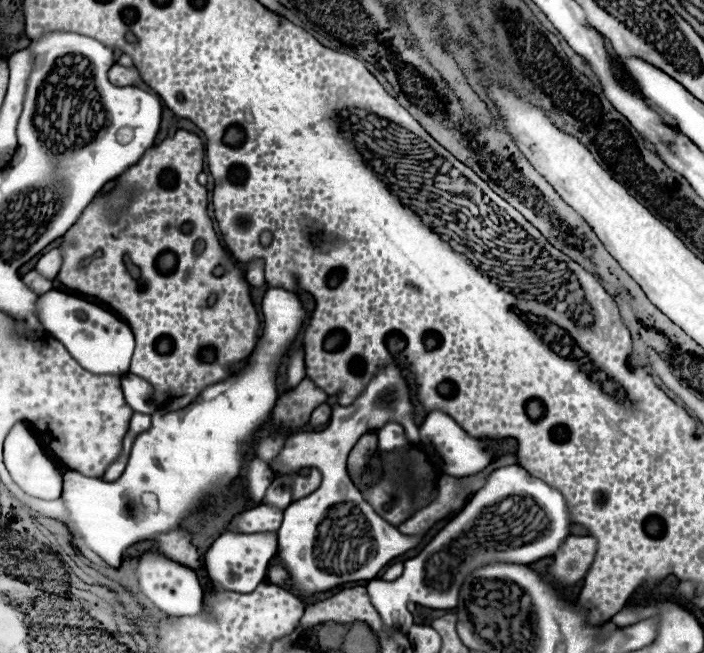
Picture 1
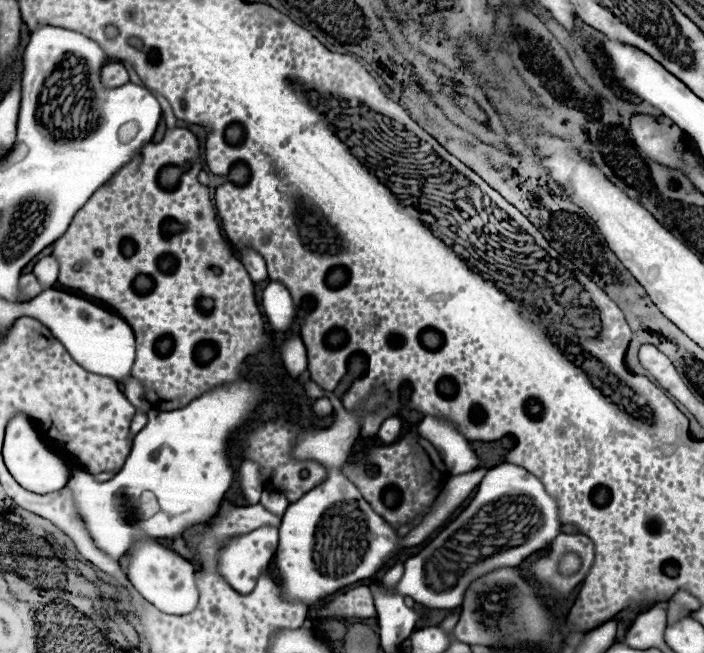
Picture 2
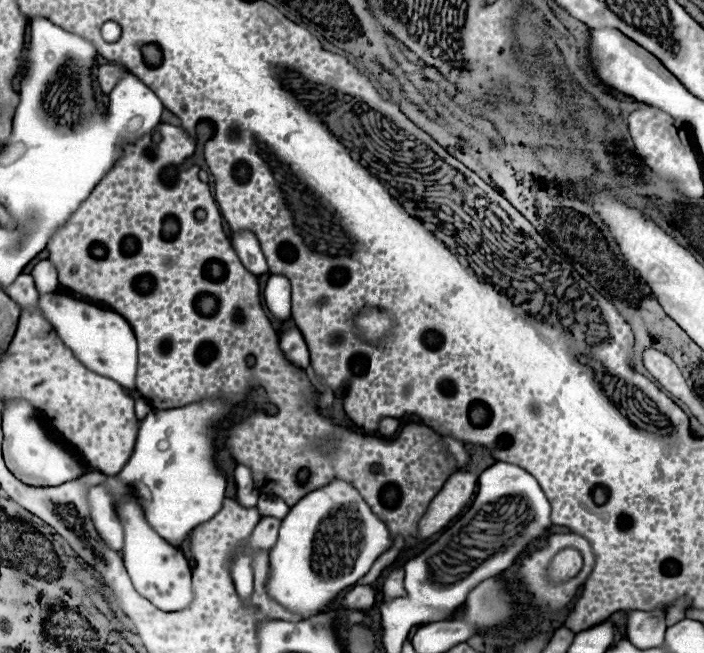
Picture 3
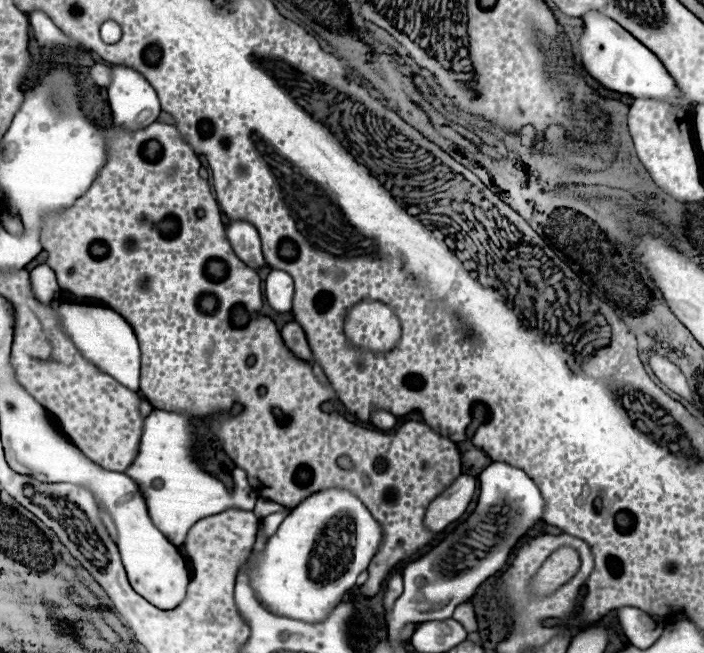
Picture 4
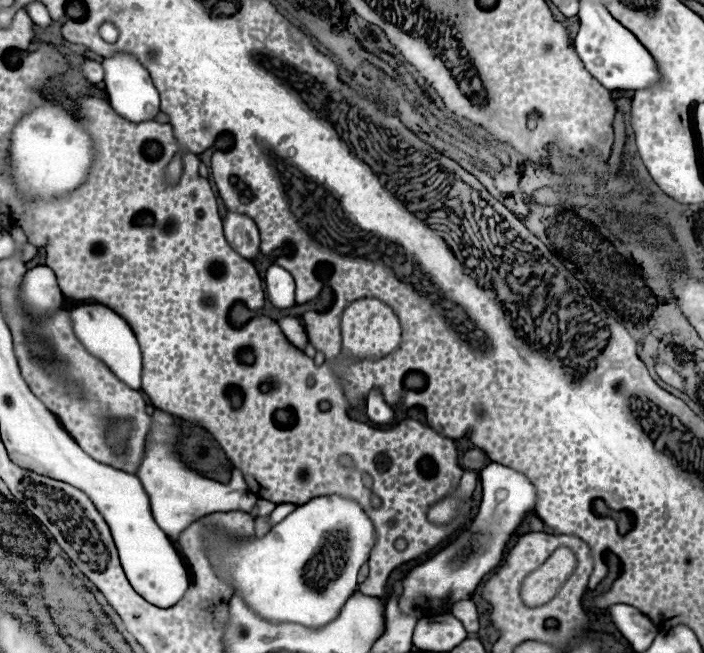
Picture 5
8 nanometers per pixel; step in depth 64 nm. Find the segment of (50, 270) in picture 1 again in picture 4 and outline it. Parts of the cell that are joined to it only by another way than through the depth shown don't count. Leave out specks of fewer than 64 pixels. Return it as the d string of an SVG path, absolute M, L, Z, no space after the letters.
M40 264L34 268L34 274L30 276L32 282L32 292L34 296L42 302L48 304L60 296L60 286L56 282L56 274L50 270L48 264Z

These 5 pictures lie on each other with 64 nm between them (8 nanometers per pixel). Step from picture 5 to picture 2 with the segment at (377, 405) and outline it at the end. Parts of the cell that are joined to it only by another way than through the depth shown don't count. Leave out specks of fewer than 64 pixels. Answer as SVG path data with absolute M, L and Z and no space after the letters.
M388 418L388 422L384 422L384 430L378 432L378 438L382 444L394 444L398 442L402 436L402 420L400 418Z

